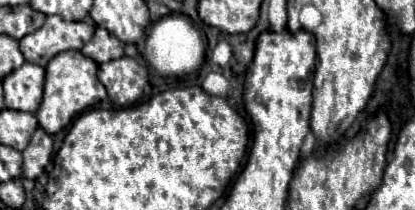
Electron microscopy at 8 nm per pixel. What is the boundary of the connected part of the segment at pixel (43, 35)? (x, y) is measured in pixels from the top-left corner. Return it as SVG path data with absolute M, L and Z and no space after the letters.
M47 16L45 24L19 40L27 62L47 66L47 62L65 50L81 50L93 36L95 26L85 22L67 22L59 16Z

